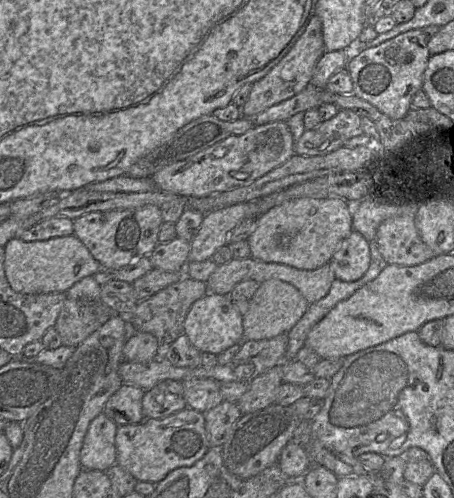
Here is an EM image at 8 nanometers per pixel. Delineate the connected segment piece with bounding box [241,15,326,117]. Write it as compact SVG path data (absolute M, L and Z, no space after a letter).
M313 15L304 32L285 56L264 77L252 83L248 100L241 107L241 117L254 117L311 85L314 67L325 52L321 20Z

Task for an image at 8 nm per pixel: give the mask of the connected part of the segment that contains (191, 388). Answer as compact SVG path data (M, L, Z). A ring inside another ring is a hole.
M195 378L182 383L184 385L182 397L187 407L197 412L205 413L224 401L220 383L213 379Z

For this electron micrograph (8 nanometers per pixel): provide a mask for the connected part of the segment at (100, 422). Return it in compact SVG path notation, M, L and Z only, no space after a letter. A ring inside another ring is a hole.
M104 412L91 421L80 452L82 469L106 472L116 464L117 428L118 425Z

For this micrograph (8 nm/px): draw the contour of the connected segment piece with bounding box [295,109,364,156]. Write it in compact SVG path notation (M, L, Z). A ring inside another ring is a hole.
M340 109L333 118L312 130L305 130L295 142L295 153L303 156L328 154L344 147L349 139L363 134L361 116L352 110Z

